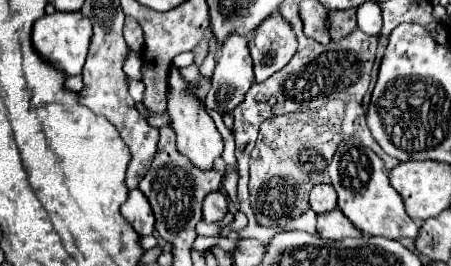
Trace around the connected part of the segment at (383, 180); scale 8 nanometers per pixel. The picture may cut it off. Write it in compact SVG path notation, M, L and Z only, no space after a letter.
M348 139L338 147L332 163L328 165L328 175L332 179L332 187L338 193L338 209L352 221L352 225L370 237L386 237L386 239L416 239L418 225L406 215L402 199L388 183L388 171L382 165L382 159L366 149L360 141Z

